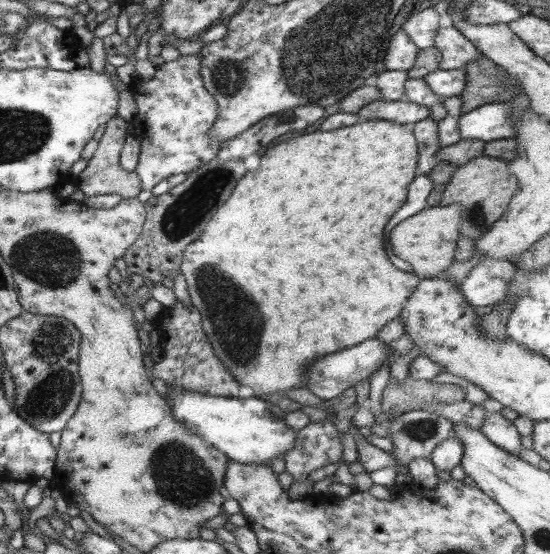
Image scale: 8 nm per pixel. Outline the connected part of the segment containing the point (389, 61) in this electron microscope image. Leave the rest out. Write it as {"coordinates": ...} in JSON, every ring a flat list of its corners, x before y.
{"coordinates":[[403,29,392,34,386,50,384,61,386,69,401,71,413,68,417,60,417,53,420,51]]}

